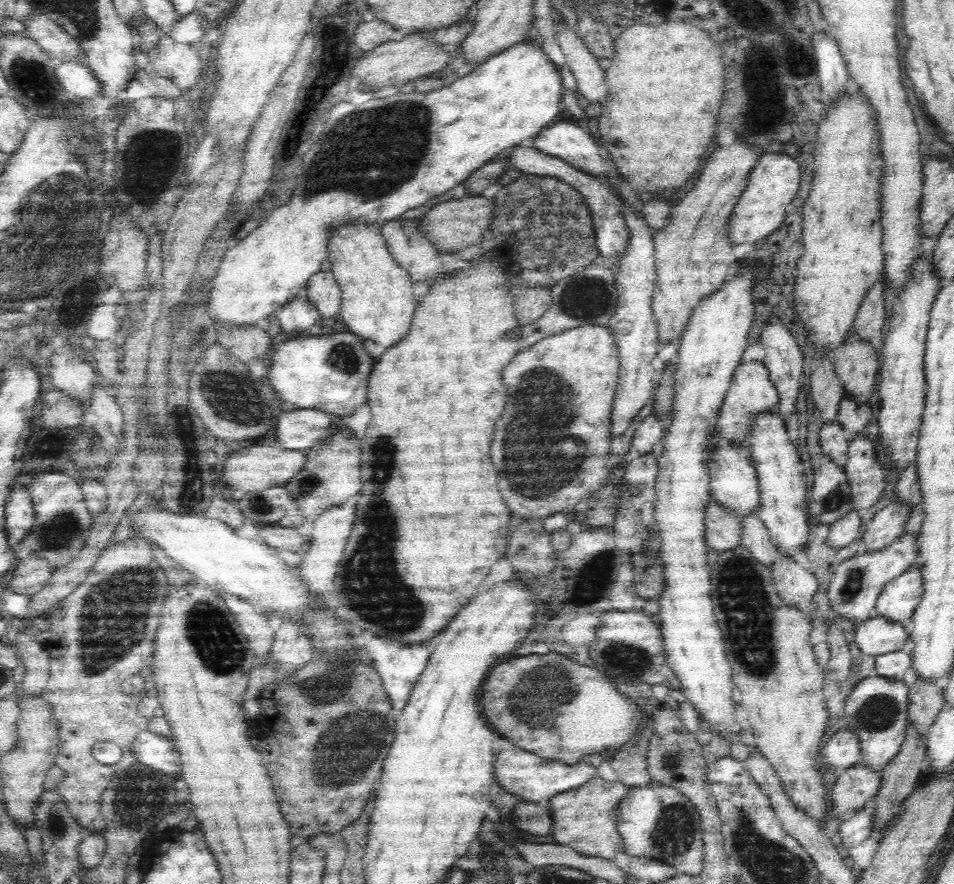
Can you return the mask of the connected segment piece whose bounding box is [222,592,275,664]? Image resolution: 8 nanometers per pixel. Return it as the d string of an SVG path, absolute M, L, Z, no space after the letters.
M222 592L222 598L224 598L228 610L236 616L236 620L240 624L240 630L250 640L250 646L254 648L254 656L260 658L262 664L272 662L273 658L268 654L272 650L272 640L274 640L275 632L268 624L266 616L256 614L256 610L248 602L242 602L240 598L236 598L232 594Z

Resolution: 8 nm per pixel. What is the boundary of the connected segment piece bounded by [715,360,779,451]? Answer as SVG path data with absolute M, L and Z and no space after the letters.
M758 360L742 362L732 373L730 388L716 415L715 430L720 437L726 437L732 443L738 443L746 451L749 448L747 436L750 432L751 420L761 412L771 411L774 404L778 402L779 395L772 385L766 366Z

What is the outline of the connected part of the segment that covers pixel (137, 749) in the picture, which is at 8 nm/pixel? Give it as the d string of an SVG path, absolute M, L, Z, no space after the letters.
M143 730L131 746L138 763L154 771L175 777L181 772L173 741L166 736Z

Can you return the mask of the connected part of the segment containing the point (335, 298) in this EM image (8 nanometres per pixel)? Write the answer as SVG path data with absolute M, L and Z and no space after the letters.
M318 271L308 279L307 299L317 308L323 318L338 316L341 292L332 271Z

